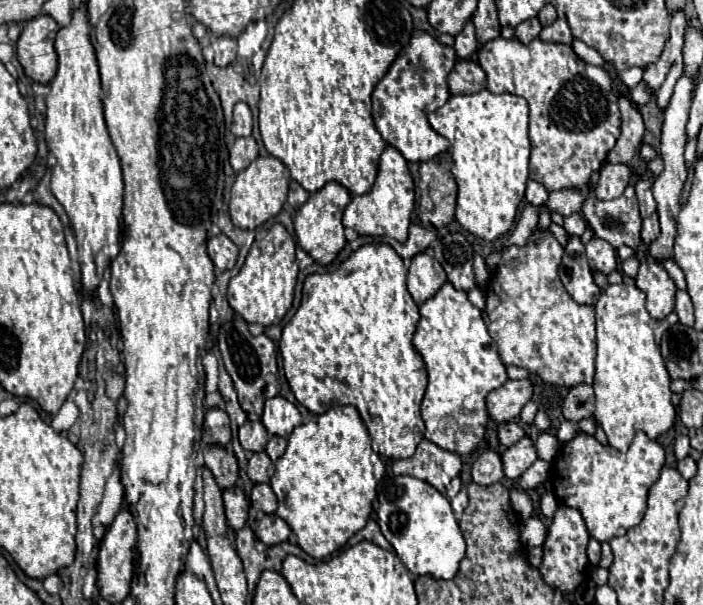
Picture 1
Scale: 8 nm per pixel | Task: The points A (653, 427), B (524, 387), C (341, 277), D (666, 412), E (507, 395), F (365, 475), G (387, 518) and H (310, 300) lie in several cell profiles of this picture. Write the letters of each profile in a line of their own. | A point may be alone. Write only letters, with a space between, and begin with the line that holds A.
A D
B E
C H
F
G

